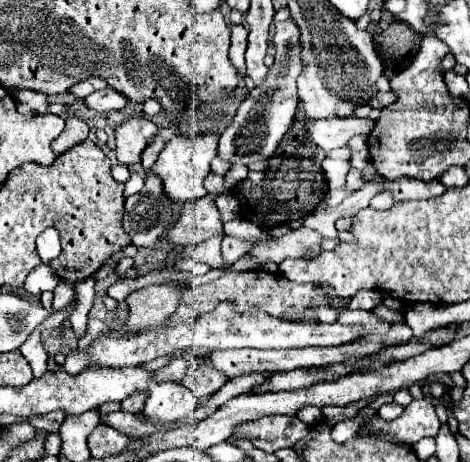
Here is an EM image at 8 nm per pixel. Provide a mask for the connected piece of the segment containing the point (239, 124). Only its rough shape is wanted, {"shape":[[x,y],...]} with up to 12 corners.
{"shape":[[276,24],[274,66],[218,142],[230,164],[270,158],[298,108],[298,28]]}

